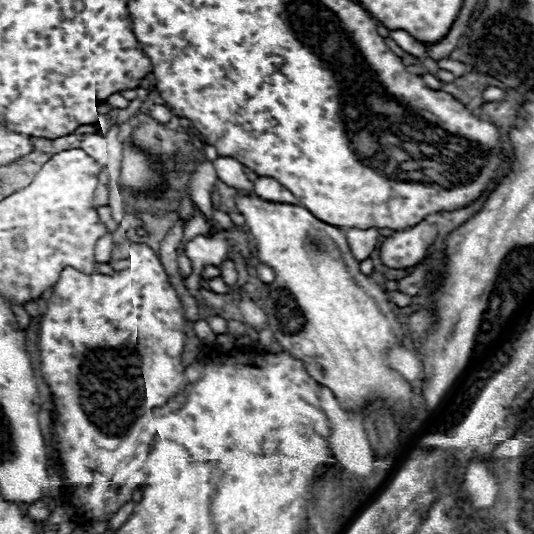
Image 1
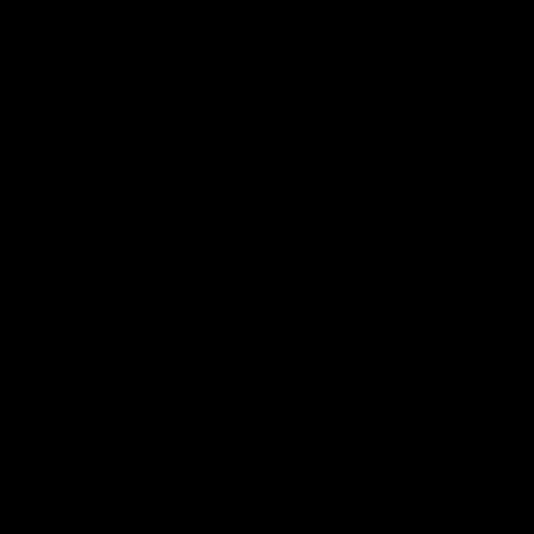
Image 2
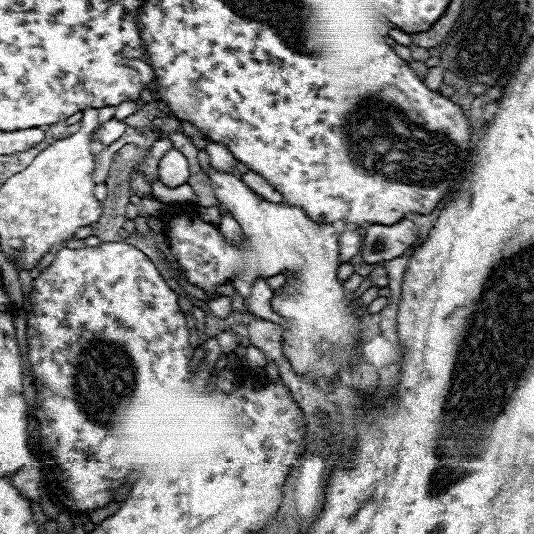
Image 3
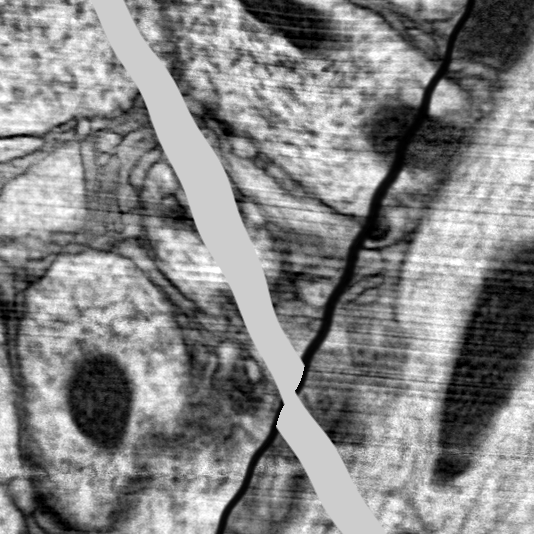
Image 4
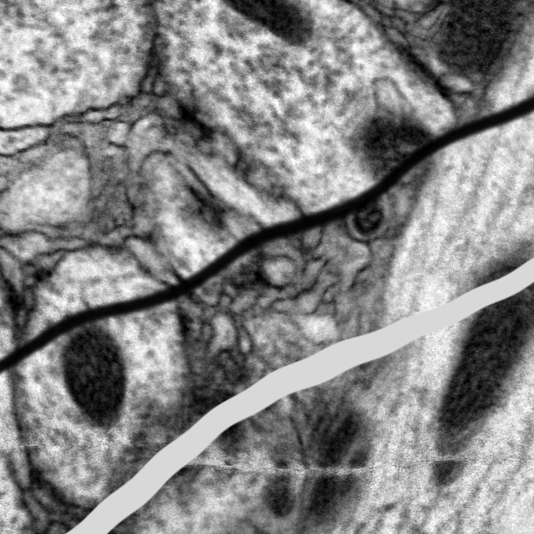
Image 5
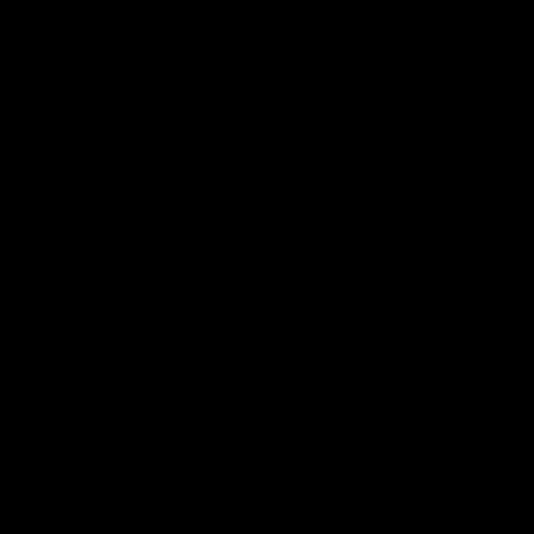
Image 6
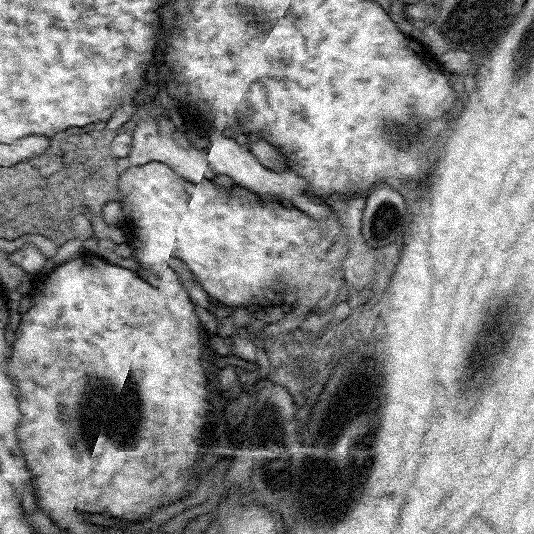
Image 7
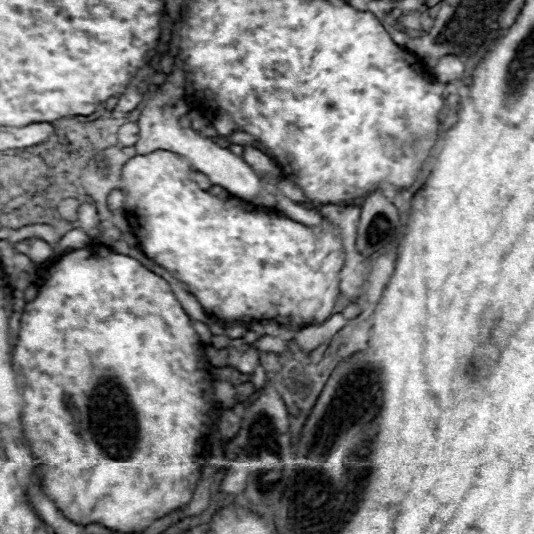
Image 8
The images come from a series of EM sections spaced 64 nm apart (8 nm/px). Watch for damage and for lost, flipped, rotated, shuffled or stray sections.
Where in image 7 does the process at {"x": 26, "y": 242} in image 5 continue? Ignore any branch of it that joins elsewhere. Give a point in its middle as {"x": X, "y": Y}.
{"x": 33, "y": 263}

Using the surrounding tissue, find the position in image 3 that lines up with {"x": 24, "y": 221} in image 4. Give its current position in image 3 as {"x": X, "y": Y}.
{"x": 29, "y": 214}

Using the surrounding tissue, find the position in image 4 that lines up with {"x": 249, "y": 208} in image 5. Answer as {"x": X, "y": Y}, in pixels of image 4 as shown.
{"x": 269, "y": 193}

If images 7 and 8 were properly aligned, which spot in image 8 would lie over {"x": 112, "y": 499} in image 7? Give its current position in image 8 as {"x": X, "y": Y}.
{"x": 107, "y": 510}

